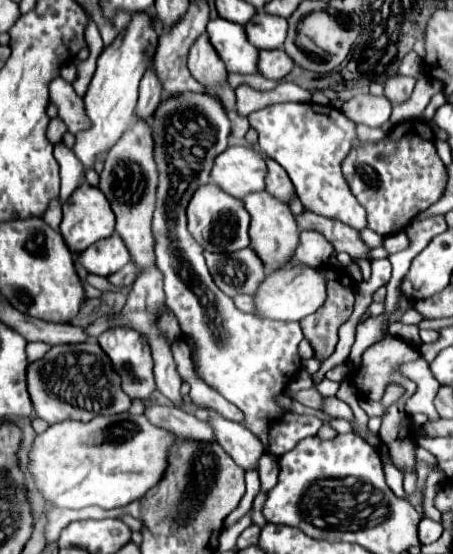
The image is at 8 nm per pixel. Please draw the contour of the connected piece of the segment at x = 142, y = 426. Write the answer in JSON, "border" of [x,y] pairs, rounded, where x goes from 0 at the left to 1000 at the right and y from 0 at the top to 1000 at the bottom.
{"border":[[[214,749],[196,764],[139,760],[113,767],[99,782],[73,792],[60,854],[68,857],[95,908],[139,919],[188,919],[201,912],[223,919],[258,919],[316,897],[338,879],[338,872],[355,865],[355,850],[364,850],[364,814],[373,810],[373,800],[382,800],[382,782],[338,771],[320,756],[320,749]]]}

